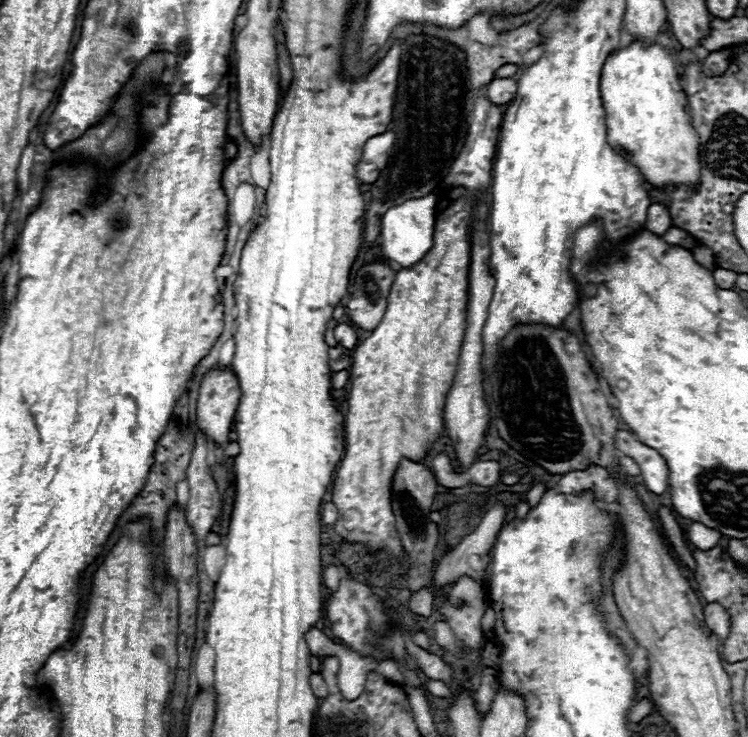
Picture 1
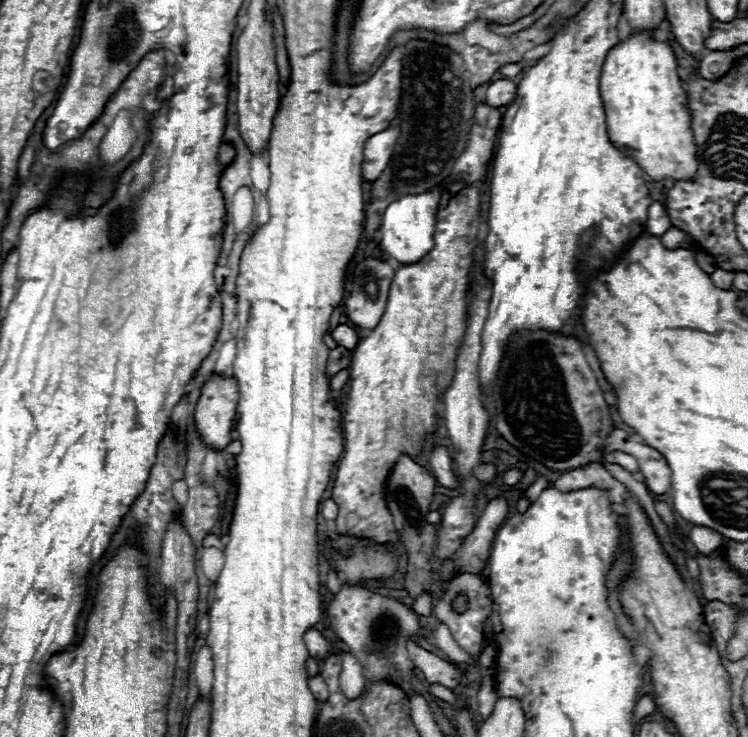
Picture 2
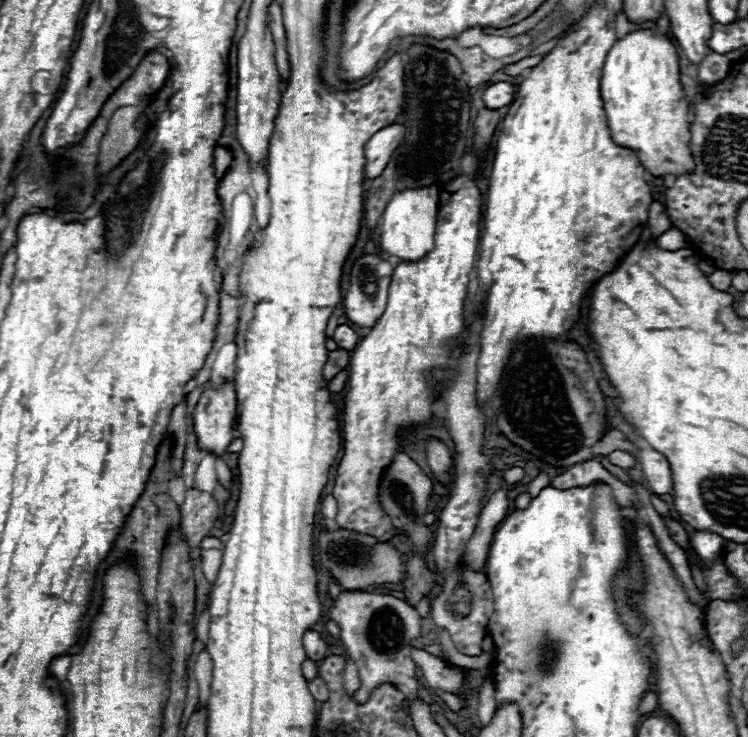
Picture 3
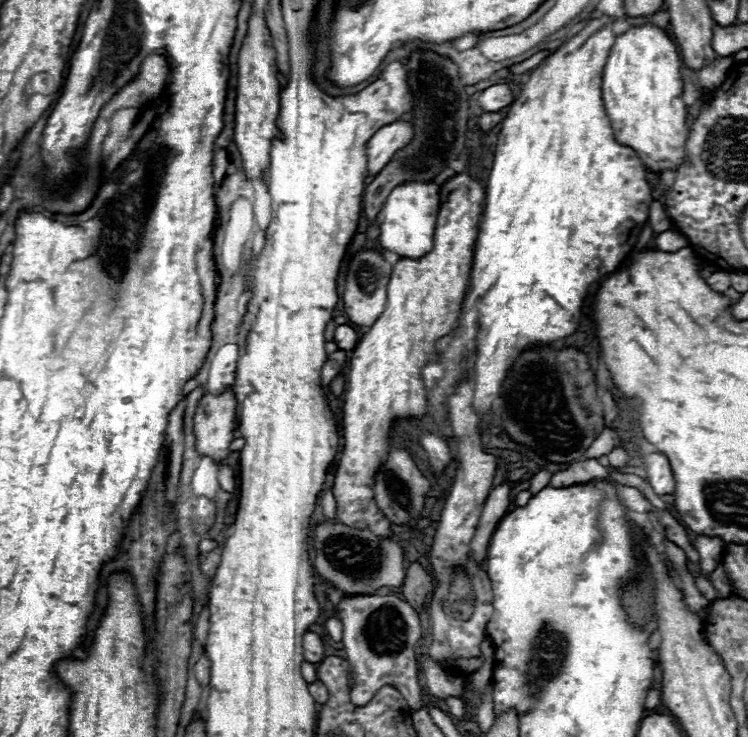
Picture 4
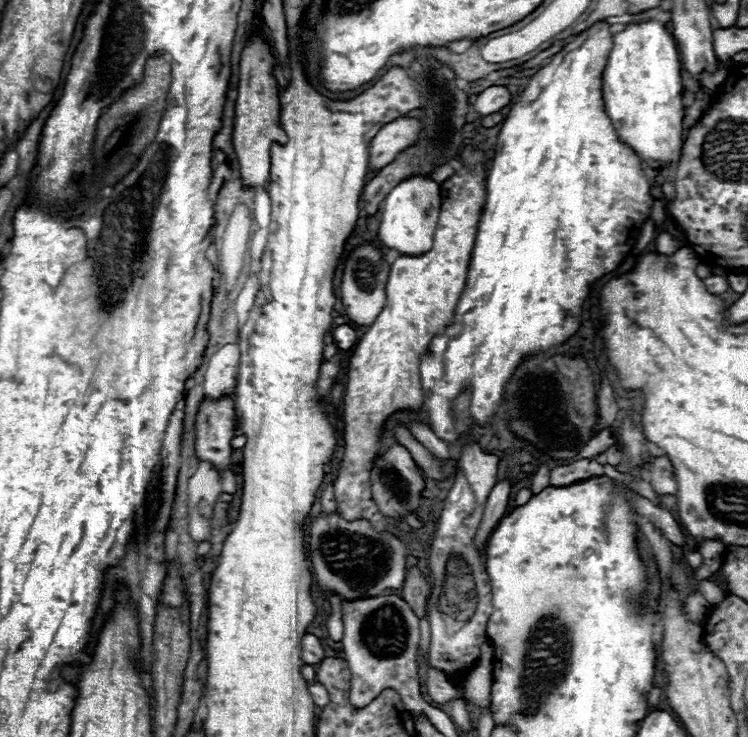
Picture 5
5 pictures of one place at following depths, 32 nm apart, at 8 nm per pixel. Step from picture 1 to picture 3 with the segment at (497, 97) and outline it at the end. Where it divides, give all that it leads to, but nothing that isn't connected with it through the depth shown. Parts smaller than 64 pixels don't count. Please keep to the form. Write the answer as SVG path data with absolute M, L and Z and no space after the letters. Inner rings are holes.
M496 82L484 90L482 100L486 108L498 110L502 106L508 106L514 100L514 88L510 82Z

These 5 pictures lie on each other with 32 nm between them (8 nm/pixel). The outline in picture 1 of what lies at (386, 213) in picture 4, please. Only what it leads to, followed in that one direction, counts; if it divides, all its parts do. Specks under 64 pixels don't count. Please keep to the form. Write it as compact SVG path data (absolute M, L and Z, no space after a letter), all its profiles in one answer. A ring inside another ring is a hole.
M432 192L422 198L410 198L402 204L392 206L382 216L380 243L381 252L386 258L396 260L402 268L414 266L434 244L434 224L436 224L436 210L438 210L438 192Z

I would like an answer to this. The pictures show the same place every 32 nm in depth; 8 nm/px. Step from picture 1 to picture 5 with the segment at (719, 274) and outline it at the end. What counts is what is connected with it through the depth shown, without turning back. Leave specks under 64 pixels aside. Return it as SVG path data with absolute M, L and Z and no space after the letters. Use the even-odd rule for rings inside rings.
M710 276L710 278L704 280L704 286L706 286L706 290L710 294L716 294L718 296L718 294L722 294L722 292L728 290L728 280L722 278L722 276Z

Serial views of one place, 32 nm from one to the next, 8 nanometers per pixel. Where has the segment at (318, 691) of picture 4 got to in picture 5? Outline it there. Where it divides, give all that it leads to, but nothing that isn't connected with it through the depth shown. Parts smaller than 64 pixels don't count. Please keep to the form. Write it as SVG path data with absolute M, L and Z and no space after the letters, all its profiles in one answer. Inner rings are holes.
M320 682L312 684L308 690L310 690L312 702L314 702L314 706L316 706L316 708L326 708L326 706L328 706L330 698L328 698L328 692L326 692L326 688L324 688Z

